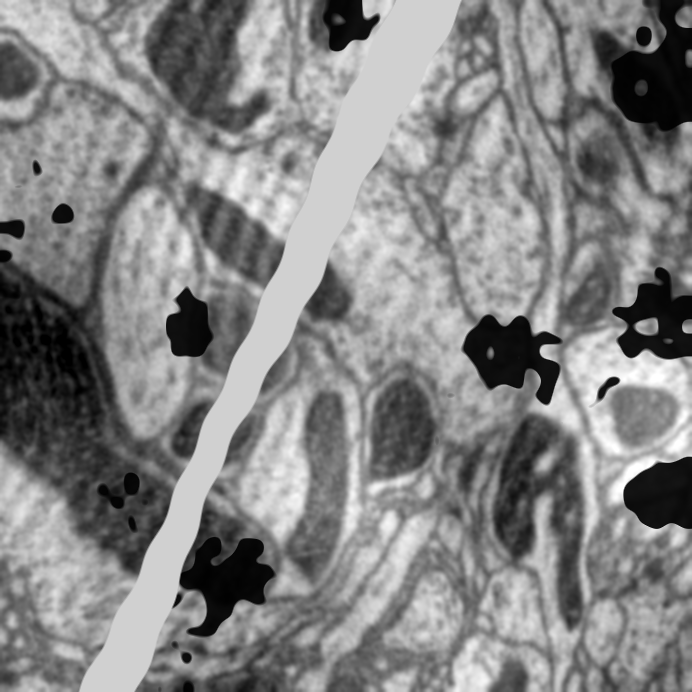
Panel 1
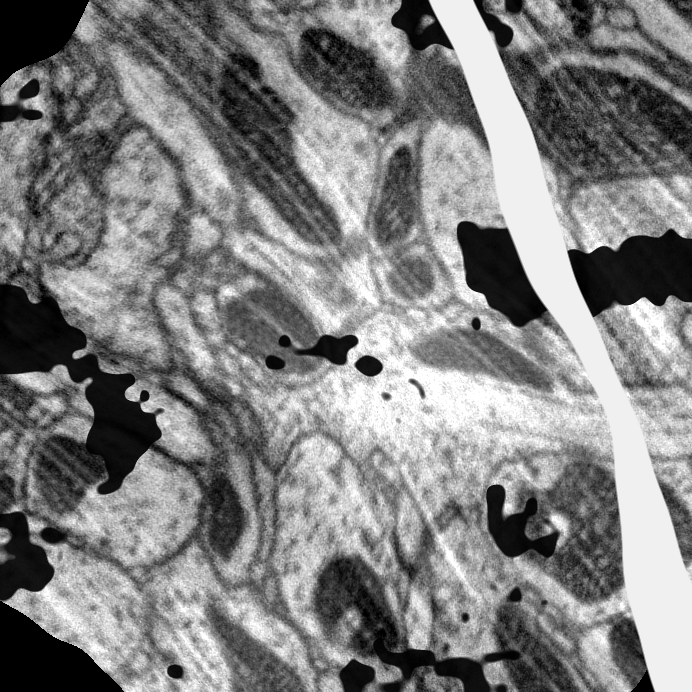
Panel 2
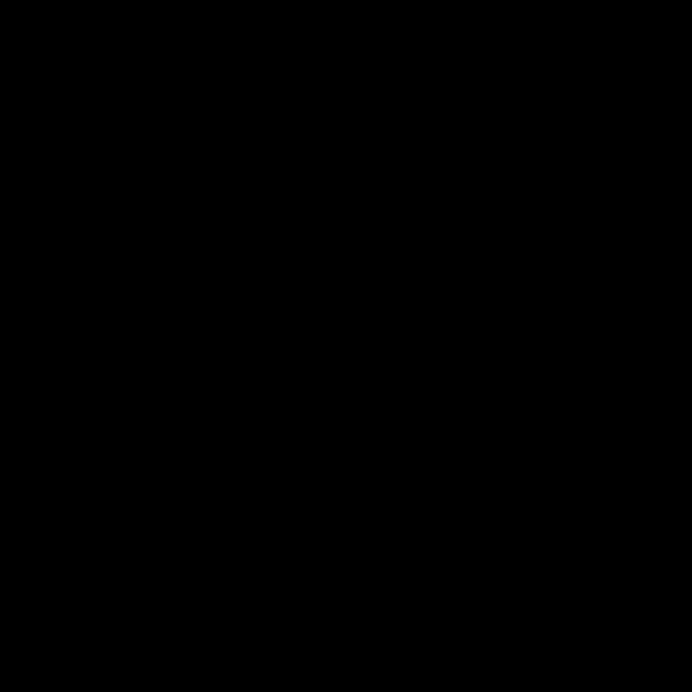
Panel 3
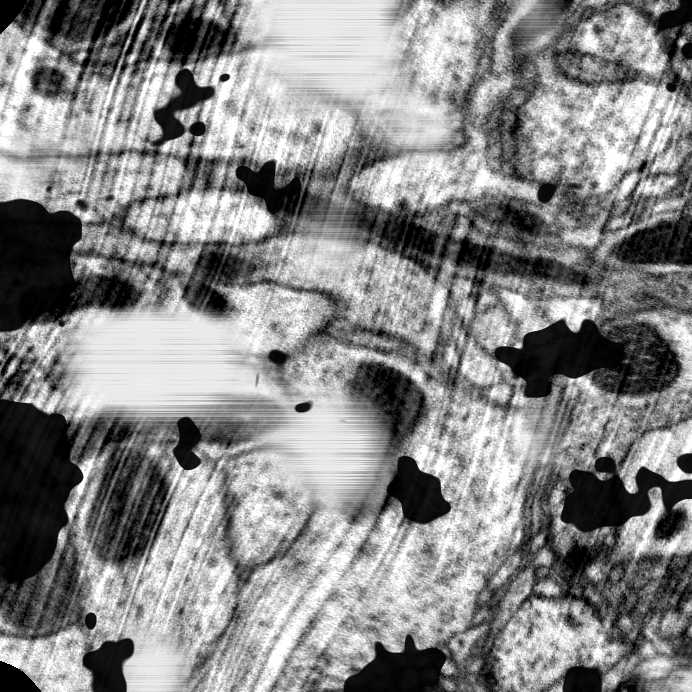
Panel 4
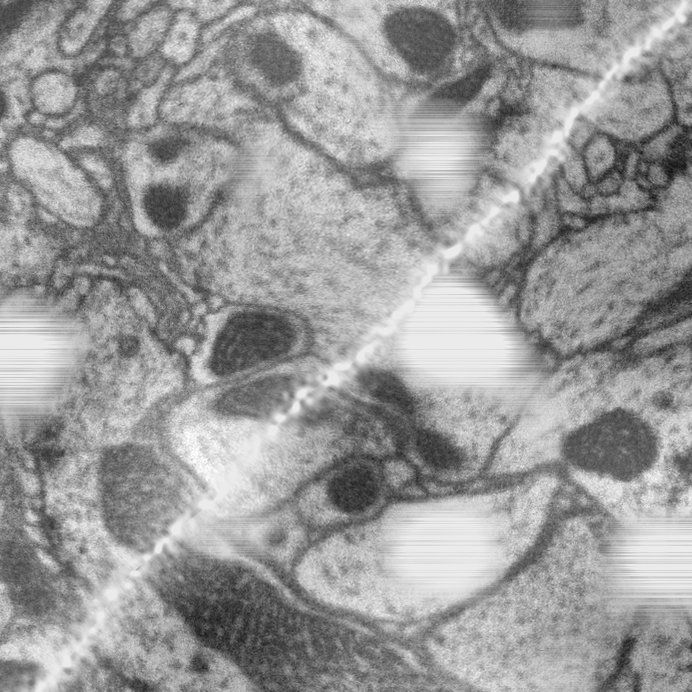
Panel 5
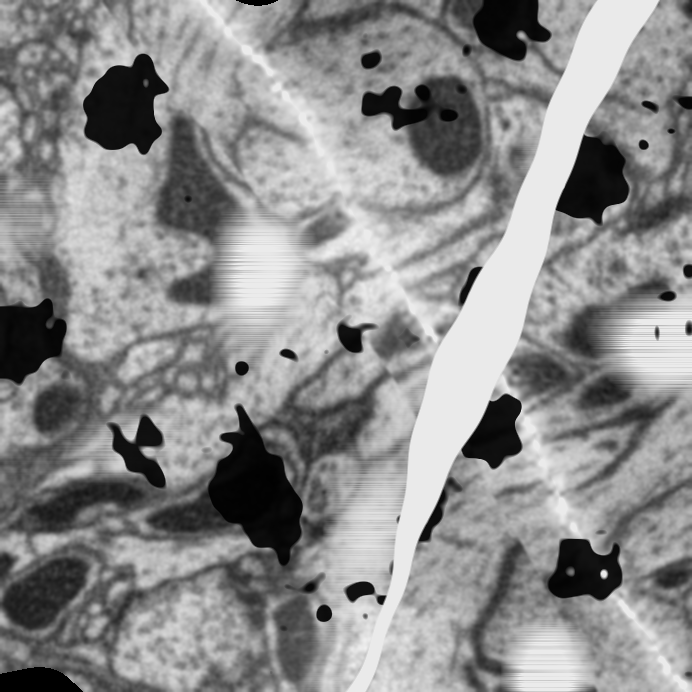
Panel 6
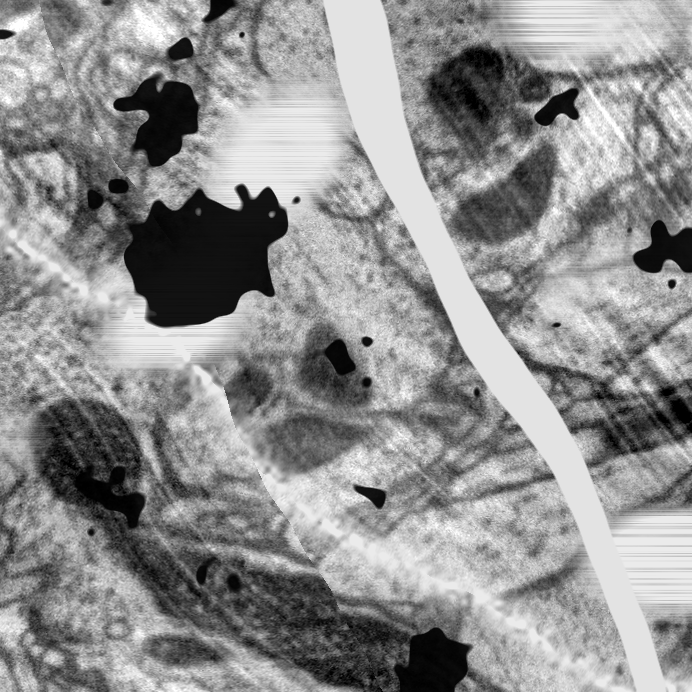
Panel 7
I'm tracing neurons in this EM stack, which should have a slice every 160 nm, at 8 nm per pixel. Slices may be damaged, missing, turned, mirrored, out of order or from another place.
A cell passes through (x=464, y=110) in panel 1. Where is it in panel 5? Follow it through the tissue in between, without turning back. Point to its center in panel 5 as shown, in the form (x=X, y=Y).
(x=601, y=153)

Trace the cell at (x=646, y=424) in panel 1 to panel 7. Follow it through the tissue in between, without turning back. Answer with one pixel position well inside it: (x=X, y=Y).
(x=341, y=180)

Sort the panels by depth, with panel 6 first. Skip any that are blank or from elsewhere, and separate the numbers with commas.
6, 4, 7, 5, 1, 2

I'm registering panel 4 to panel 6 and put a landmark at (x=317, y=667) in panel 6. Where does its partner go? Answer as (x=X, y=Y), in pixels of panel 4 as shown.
(x=529, y=32)

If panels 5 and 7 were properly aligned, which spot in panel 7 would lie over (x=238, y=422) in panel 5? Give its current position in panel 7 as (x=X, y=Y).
(x=202, y=415)

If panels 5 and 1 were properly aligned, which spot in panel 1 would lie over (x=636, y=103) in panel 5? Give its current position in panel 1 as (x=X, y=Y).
(x=539, y=8)

